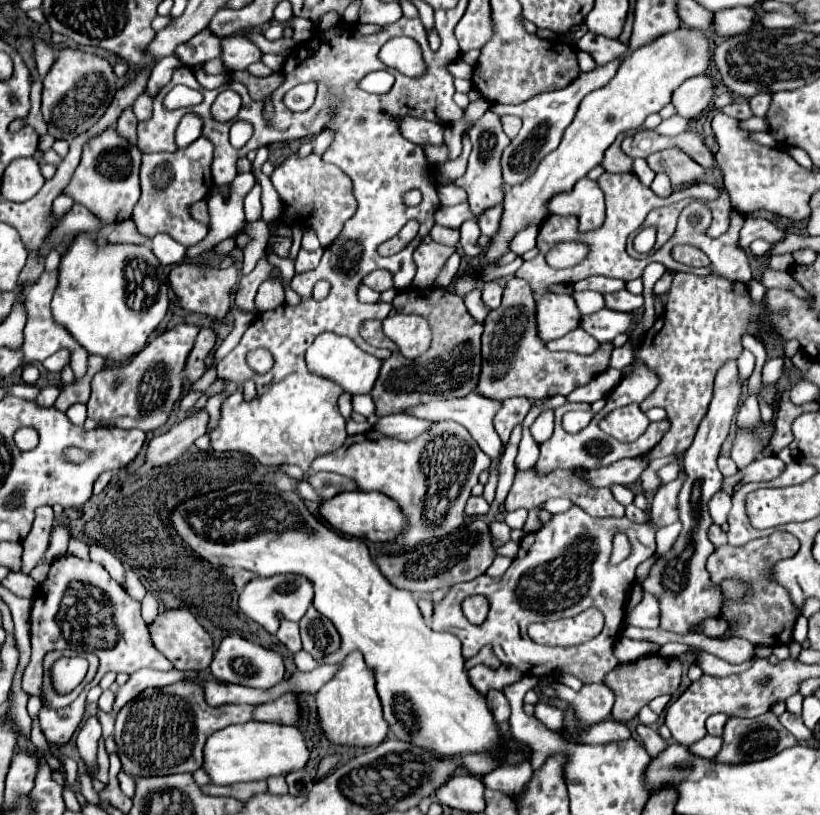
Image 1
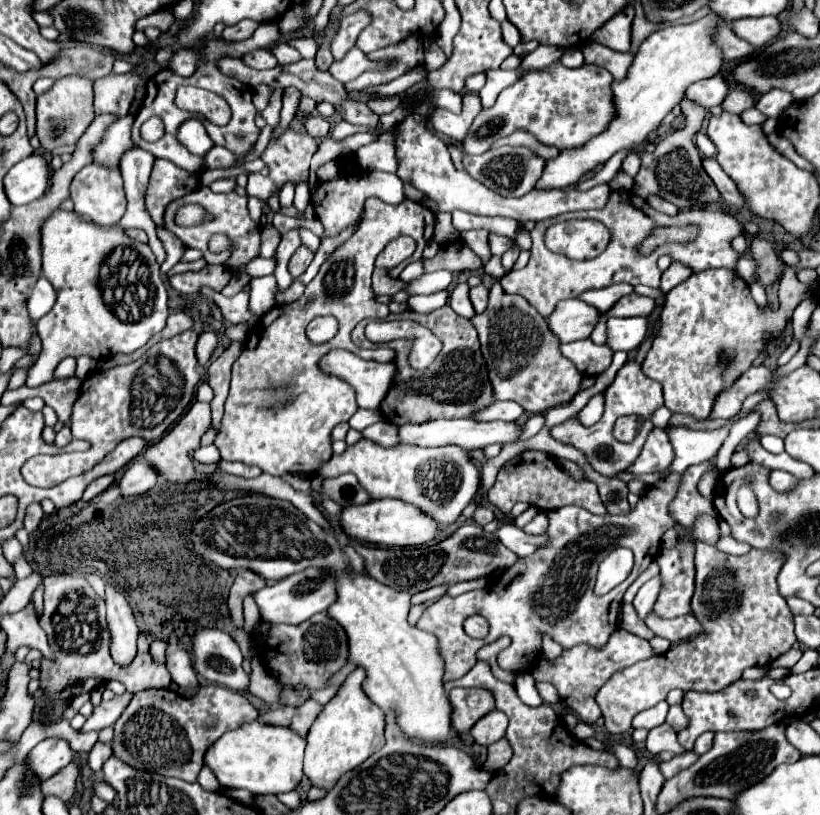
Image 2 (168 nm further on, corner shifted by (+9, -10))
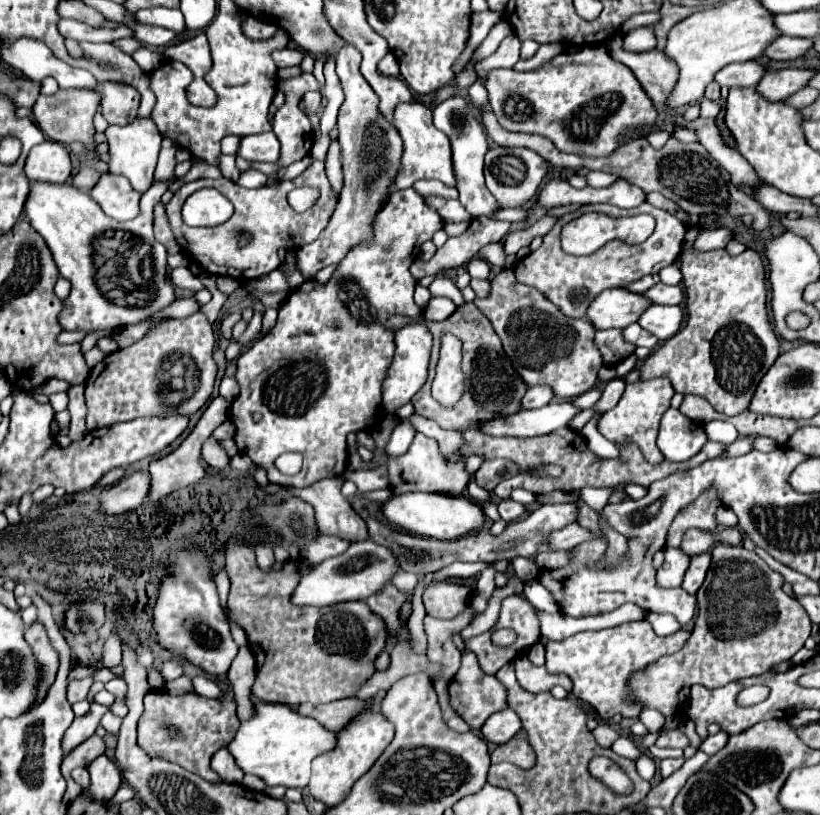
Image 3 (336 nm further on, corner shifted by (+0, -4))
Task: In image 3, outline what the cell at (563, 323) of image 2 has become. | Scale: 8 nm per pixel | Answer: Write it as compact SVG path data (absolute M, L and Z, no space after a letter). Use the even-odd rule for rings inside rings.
M612 288L600 292L586 310L586 320L594 326L594 330L608 328L626 328L628 324L638 320L638 314L646 310L650 302L642 298L642 294L632 294L624 288Z

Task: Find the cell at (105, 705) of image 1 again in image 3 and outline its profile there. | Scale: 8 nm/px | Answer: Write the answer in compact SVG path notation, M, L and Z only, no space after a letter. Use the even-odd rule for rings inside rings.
M114 625L111 635L104 644L102 662L105 667L112 669L121 664L122 648L121 639L117 634L117 626Z

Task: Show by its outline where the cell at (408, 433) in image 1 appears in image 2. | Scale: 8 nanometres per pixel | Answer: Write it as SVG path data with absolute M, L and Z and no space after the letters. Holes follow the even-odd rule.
M455 418L455 420L431 420L425 424L405 424L399 428L401 444L419 444L419 446L447 446L455 444L465 450L483 450L489 444L511 444L521 436L523 426L517 422L479 422L473 418Z

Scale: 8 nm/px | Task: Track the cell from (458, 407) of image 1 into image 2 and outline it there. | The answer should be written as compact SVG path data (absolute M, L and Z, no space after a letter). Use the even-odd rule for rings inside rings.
M493 402L491 406L473 414L475 420L519 420L525 410L517 402Z

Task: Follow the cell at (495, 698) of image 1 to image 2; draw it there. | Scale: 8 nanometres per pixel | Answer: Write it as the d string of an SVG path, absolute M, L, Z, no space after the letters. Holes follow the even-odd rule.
M493 710L489 714L485 714L473 728L471 728L471 736L475 738L477 744L489 746L497 740L501 740L505 736L507 730L507 716L499 710Z

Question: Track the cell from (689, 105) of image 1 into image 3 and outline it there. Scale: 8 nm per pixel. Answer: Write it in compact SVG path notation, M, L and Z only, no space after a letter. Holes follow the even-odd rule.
M750 60L750 62L742 62L742 64L730 64L730 66L724 66L716 76L714 80L720 84L720 86L726 86L726 88L754 88L758 84L758 80L764 76L764 66L756 60Z

